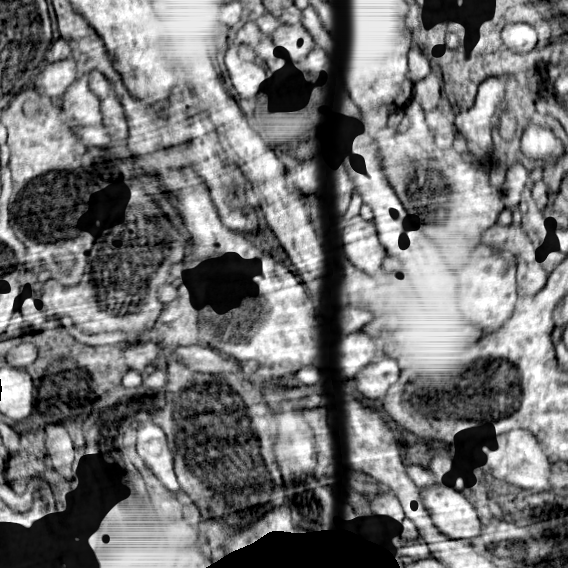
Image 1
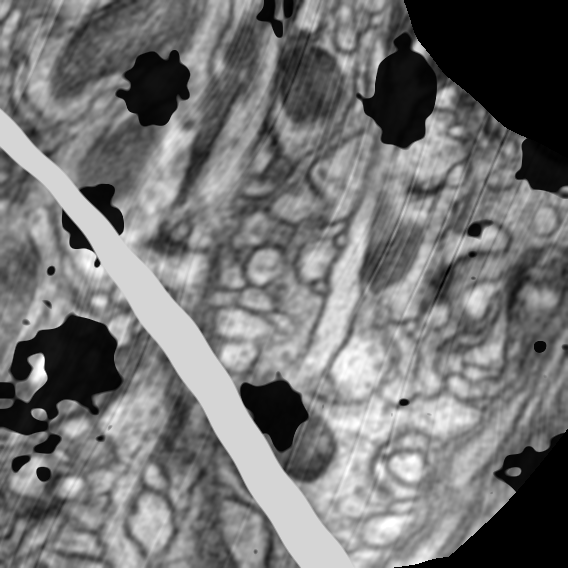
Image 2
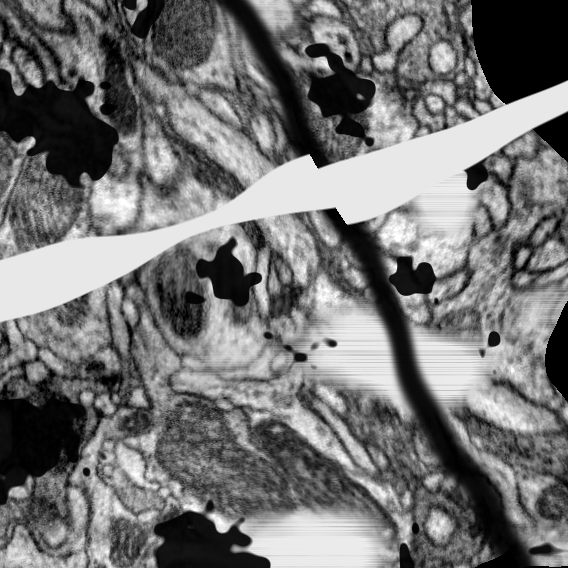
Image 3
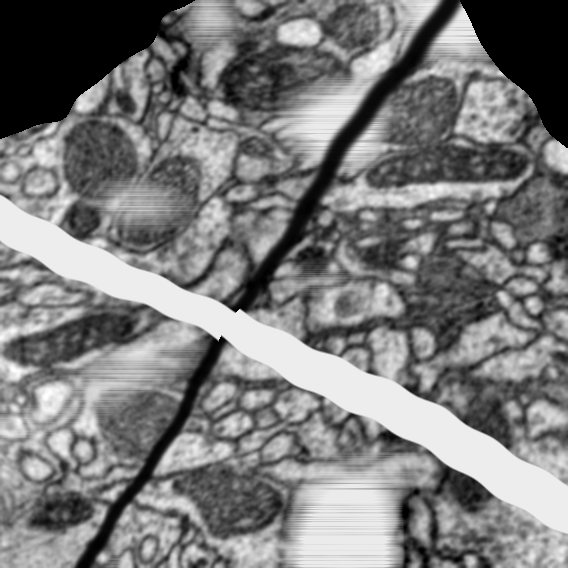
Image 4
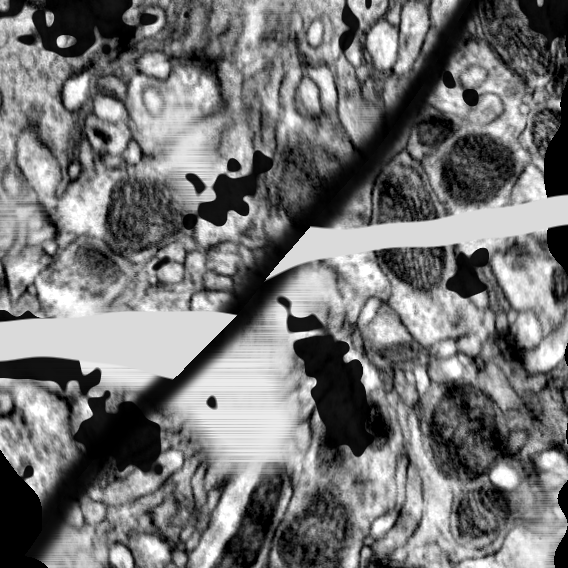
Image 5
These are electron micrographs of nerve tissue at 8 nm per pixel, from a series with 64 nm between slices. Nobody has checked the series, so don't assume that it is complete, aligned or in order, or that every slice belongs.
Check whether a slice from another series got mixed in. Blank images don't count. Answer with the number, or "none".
none

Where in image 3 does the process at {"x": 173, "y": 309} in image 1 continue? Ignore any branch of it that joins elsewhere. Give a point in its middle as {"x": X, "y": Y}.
{"x": 195, "y": 452}

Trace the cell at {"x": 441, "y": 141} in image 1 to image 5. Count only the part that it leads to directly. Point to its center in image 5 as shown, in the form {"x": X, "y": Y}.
{"x": 110, "y": 138}

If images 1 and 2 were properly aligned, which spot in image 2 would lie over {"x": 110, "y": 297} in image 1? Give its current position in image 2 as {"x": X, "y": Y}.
{"x": 67, "y": 68}

